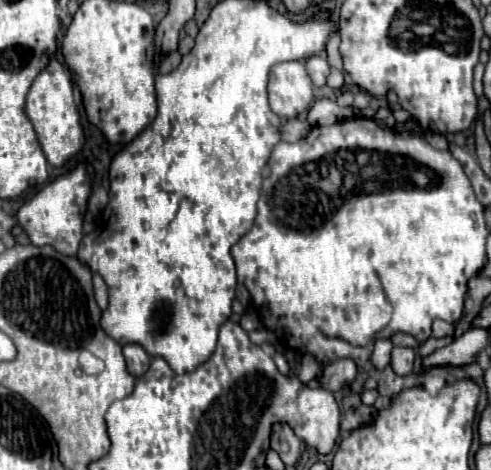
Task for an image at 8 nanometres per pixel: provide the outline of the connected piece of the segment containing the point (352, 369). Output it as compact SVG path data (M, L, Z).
M350 357L336 359L336 361L328 363L328 367L324 367L322 383L330 391L340 391L340 389L344 389L346 385L350 385L354 381L356 373L358 373L358 367Z

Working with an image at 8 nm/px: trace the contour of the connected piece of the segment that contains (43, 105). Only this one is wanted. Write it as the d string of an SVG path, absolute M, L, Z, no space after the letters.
M52 59L50 65L36 77L28 97L26 97L26 113L36 129L38 141L46 153L46 159L52 167L62 167L70 163L84 147L84 127L80 123L78 105L74 101L74 89L70 81L70 73Z

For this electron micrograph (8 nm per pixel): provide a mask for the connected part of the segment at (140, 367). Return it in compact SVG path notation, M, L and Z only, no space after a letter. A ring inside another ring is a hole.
M128 343L122 347L124 351L124 359L126 359L126 365L128 365L128 371L134 375L134 377L140 377L148 371L150 367L150 355L136 343Z

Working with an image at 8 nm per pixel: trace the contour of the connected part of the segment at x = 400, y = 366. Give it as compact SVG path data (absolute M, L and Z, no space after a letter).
M394 345L394 349L392 349L392 369L394 369L394 373L408 375L408 373L412 373L412 365L414 365L412 347Z

